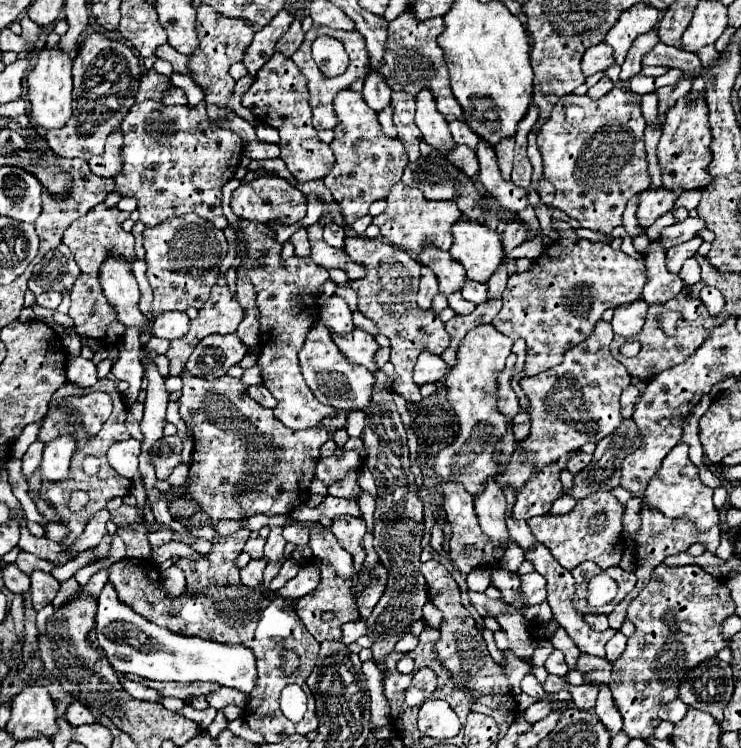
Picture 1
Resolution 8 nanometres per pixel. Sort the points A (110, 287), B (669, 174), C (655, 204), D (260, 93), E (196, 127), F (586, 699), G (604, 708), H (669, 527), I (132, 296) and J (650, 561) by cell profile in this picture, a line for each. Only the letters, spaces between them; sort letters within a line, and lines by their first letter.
A I
B
C
D
E
F
G
H J

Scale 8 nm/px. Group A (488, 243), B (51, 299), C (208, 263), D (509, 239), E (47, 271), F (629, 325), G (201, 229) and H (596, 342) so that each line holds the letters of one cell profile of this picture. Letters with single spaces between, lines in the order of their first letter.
A
B
C G
D
E
F
H

